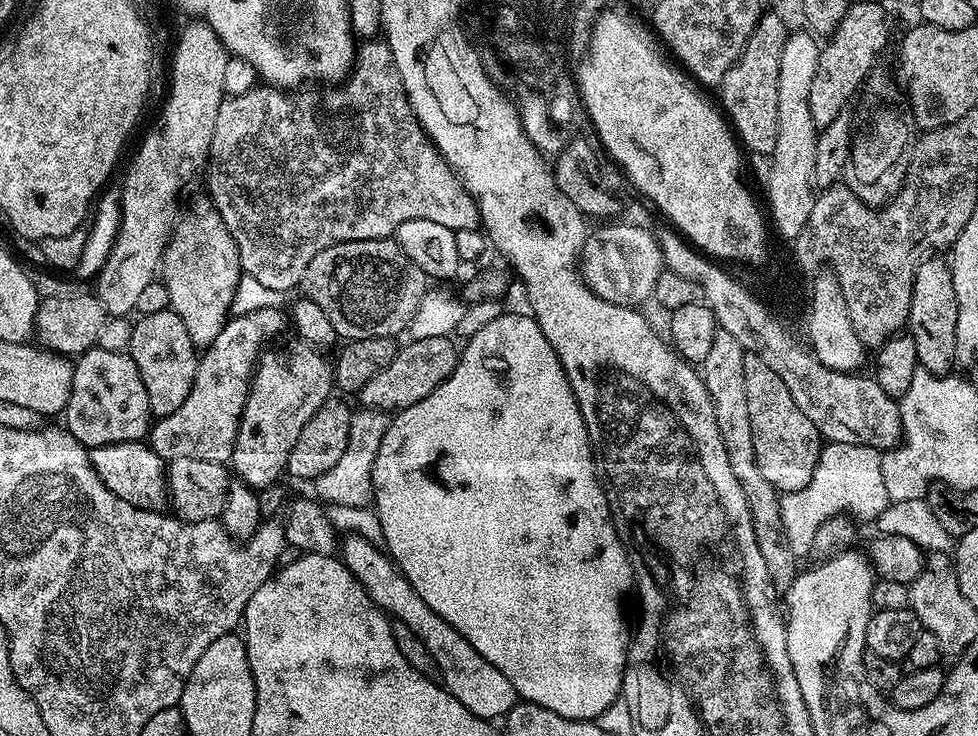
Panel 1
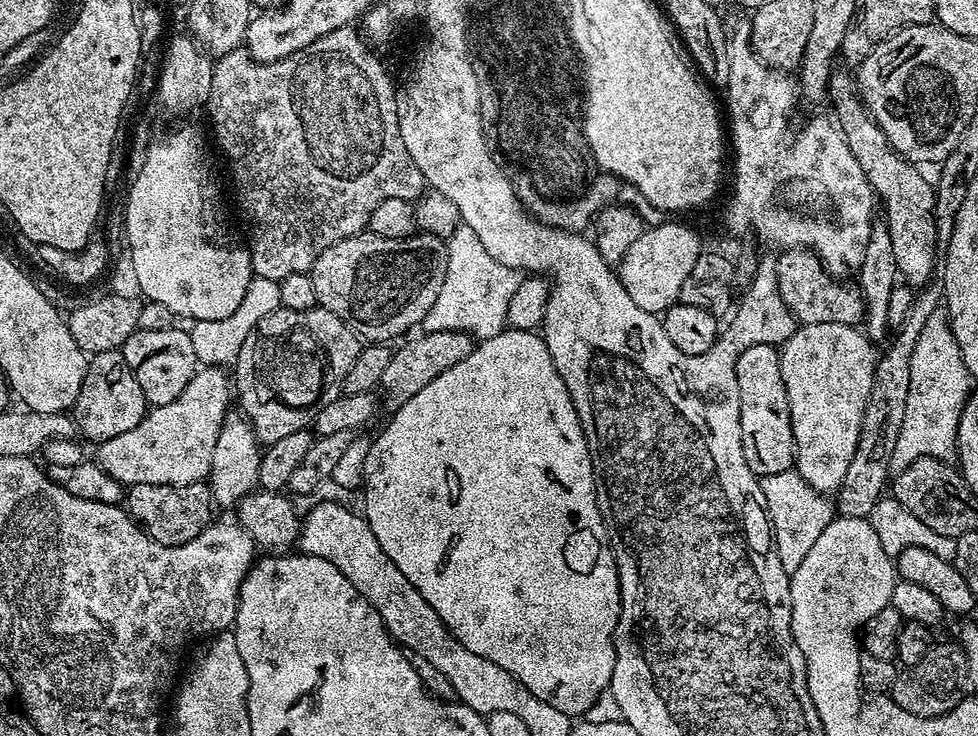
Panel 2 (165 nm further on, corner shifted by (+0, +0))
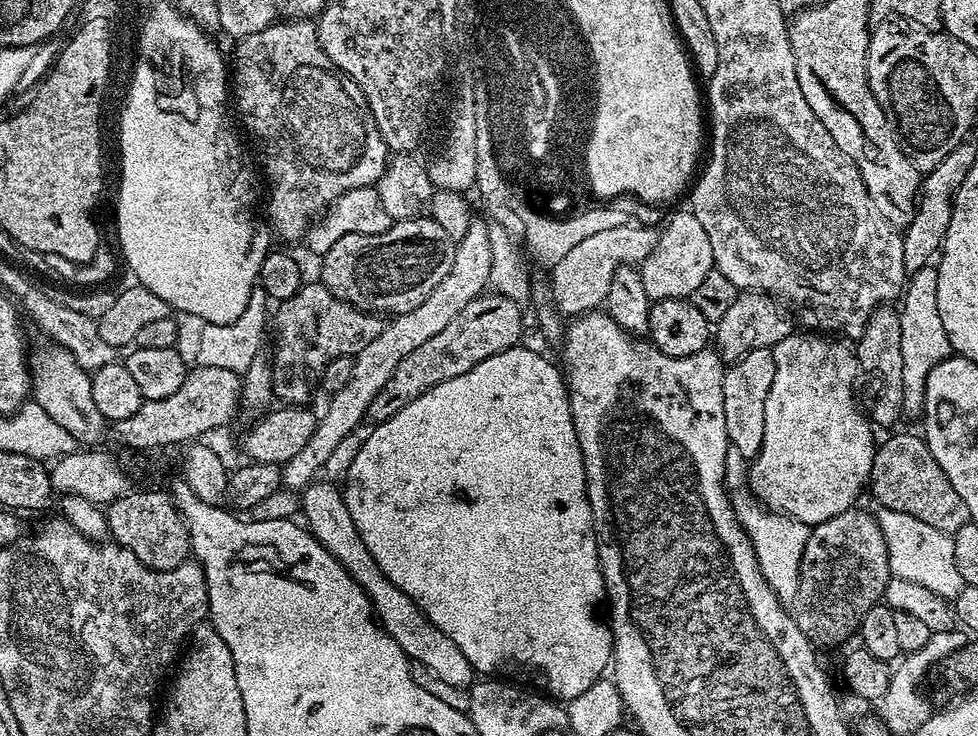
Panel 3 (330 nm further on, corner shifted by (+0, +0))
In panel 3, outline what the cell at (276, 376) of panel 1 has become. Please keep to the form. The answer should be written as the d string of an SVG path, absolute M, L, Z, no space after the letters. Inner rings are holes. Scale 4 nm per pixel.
M306 282L294 298L279 301L276 308L276 337L272 340L272 394L281 405L304 406L318 392L320 375L334 358L355 357L362 346L370 346L382 333L385 321L377 313L363 312L342 298L334 298L319 282Z

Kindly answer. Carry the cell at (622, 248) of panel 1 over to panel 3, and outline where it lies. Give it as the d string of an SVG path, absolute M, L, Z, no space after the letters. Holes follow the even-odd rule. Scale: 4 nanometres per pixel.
M691 210L673 214L672 221L662 228L657 244L639 265L639 269L642 286L646 286L646 294L652 301L691 298L702 283L702 278L714 270L710 238L702 222L694 218Z

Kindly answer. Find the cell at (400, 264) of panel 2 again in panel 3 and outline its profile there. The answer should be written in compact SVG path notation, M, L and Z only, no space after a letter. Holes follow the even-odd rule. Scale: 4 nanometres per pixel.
M431 218L398 220L382 234L346 234L338 238L338 242L323 253L318 280L330 290L330 294L334 294L334 298L342 298L342 302L363 312L389 312L387 315L393 318L425 302L434 286L449 273L455 252L456 244L450 235Z

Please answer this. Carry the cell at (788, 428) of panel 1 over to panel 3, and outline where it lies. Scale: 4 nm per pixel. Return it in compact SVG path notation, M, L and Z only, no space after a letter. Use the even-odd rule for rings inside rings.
M770 348L750 350L725 371L722 382L722 414L726 414L728 443L740 456L754 458L766 434L766 394L774 382L774 354Z

